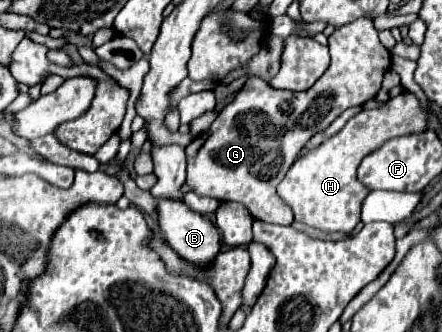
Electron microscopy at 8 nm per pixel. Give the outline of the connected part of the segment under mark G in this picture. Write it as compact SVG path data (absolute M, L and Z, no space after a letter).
M362 16L336 28L334 34L328 36L328 46L322 46L308 36L288 36L284 40L280 70L270 82L274 88L262 78L246 74L246 84L200 138L202 144L190 142L186 146L186 184L200 196L244 204L256 220L292 224L292 210L280 200L276 186L316 132L326 130L346 108L362 106L376 96L388 68L390 52L378 40L378 30L372 18Z

